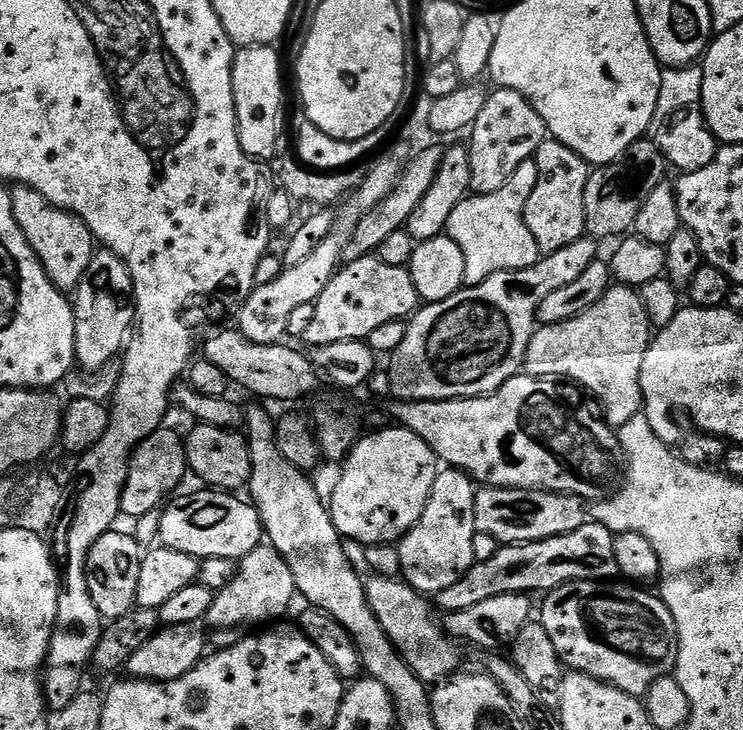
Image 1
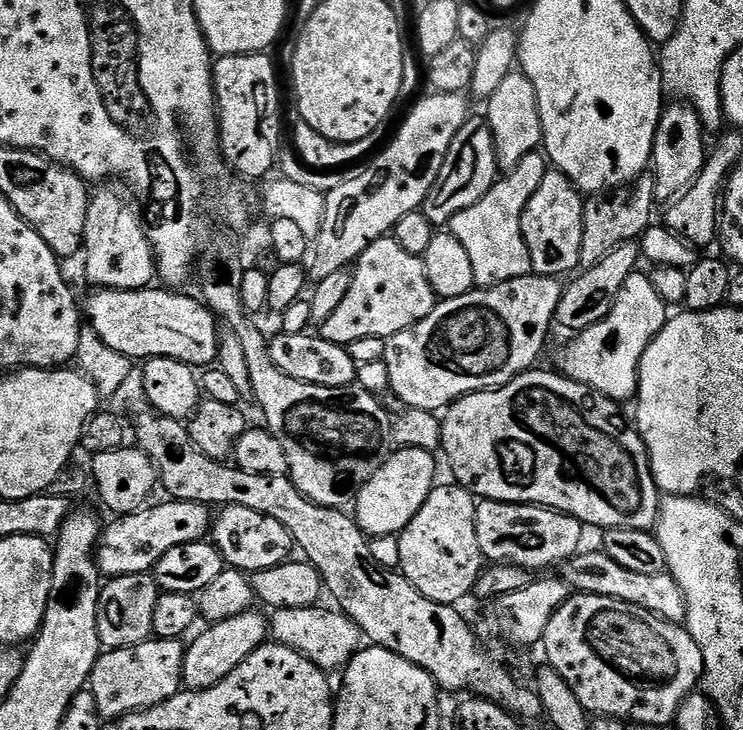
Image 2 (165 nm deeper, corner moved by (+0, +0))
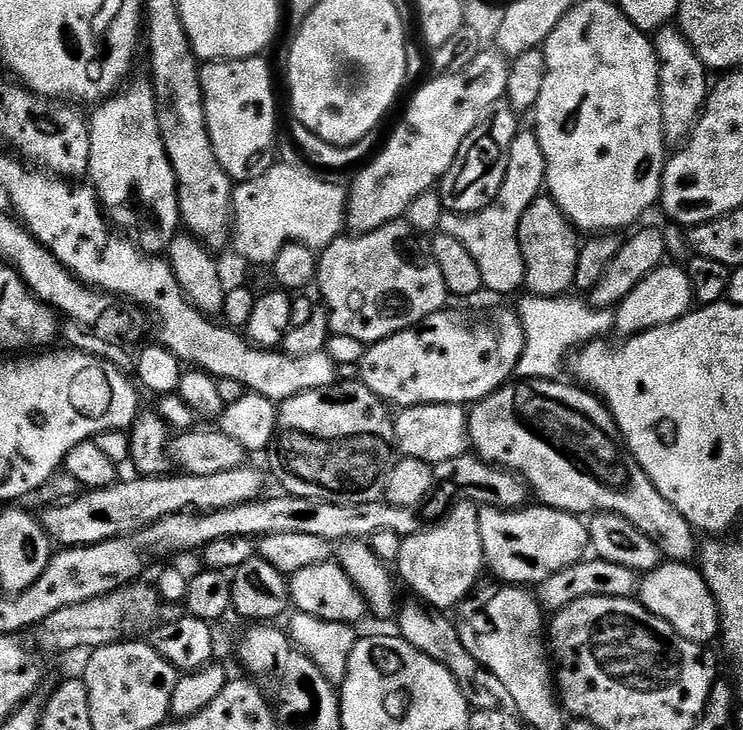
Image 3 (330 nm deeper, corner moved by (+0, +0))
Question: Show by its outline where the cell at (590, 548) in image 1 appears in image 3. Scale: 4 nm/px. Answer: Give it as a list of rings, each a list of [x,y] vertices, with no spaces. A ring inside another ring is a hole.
[[[662,562],[659,566],[652,569],[651,572],[643,573],[638,589],[638,602],[646,610],[650,610],[650,614],[654,614],[658,618],[665,620],[670,626],[674,626],[674,630],[678,634],[682,634],[682,638],[686,638],[695,644],[705,646],[711,645],[712,639],[721,635],[720,631],[720,611],[716,605],[714,594],[710,590],[710,586],[704,580],[704,574],[699,567],[692,564],[674,564],[671,562]]]

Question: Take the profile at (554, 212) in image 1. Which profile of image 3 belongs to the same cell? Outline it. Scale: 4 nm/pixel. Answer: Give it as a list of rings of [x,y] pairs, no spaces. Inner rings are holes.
[[[541,194],[537,200],[530,202],[530,206],[526,206],[526,214],[522,214],[522,222],[518,226],[518,242],[522,246],[526,266],[524,288],[531,295],[563,296],[573,291],[574,270],[578,270],[582,240],[551,196]]]

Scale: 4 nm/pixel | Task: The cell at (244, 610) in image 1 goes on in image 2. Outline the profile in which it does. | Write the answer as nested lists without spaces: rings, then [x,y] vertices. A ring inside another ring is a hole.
[[[251,610],[234,618],[226,618],[217,624],[208,624],[205,632],[197,631],[191,637],[192,645],[189,643],[185,647],[182,662],[183,687],[187,691],[200,692],[203,688],[222,682],[222,678],[242,666],[242,662],[246,662],[246,658],[250,658],[250,654],[254,654],[254,650],[258,650],[261,644],[269,639],[269,621],[265,613],[260,612]]]

